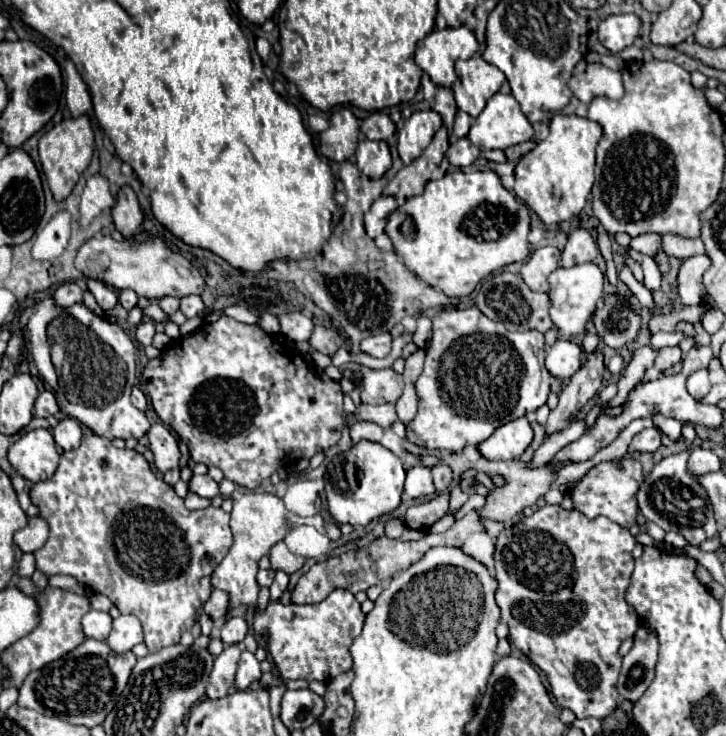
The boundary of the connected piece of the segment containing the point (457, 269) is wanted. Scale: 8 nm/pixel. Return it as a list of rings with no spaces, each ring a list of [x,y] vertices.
[[[471,166],[448,171],[442,180],[432,180],[426,184],[424,192],[406,200],[404,206],[394,210],[386,224],[386,234],[392,238],[396,254],[402,256],[404,264],[424,282],[442,290],[450,298],[468,296],[476,284],[490,272],[504,268],[512,262],[522,262],[530,254],[530,212],[516,200],[516,196],[506,190],[500,176],[492,170],[476,171]]]

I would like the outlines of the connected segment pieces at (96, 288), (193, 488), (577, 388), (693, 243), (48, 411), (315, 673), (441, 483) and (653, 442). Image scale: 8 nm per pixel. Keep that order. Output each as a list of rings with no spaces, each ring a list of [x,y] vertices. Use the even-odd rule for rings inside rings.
[[[88,278],[86,284],[88,284],[88,290],[94,294],[98,306],[100,306],[104,312],[112,310],[112,308],[118,304],[118,294],[116,294],[116,290],[112,290],[110,286],[106,286],[104,282],[90,280],[90,278]]]
[[[204,474],[204,476],[192,476],[192,480],[190,480],[190,492],[196,492],[202,498],[214,498],[214,496],[220,494],[218,492],[218,484],[208,474]]]
[[[600,350],[586,354],[584,364],[560,392],[560,402],[548,416],[548,434],[566,428],[580,414],[580,410],[598,394],[598,390],[602,388],[604,370],[604,356]]]
[[[662,236],[662,244],[664,244],[664,252],[668,256],[676,256],[676,258],[690,258],[696,254],[704,254],[704,244],[702,240],[688,240],[688,238],[680,238],[680,236]]]
[[[42,392],[38,398],[36,398],[36,404],[34,404],[34,416],[40,416],[40,418],[46,418],[46,416],[54,416],[58,412],[58,404],[56,404],[56,398],[52,392]]]
[[[336,588],[326,600],[318,602],[318,604],[308,604],[308,606],[300,606],[300,604],[282,604],[280,600],[270,600],[268,606],[264,610],[256,608],[254,612],[254,620],[252,620],[252,628],[258,636],[266,636],[266,644],[268,644],[268,652],[276,664],[276,668],[280,670],[280,674],[284,678],[292,678],[292,680],[318,680],[318,682],[330,682],[332,678],[336,678],[342,672],[348,672],[352,668],[352,658],[350,658],[350,644],[352,640],[362,632],[366,616],[360,610],[360,604],[356,602],[354,594],[342,588]]]
[[[440,462],[440,464],[432,466],[432,476],[434,476],[436,492],[444,492],[444,490],[448,490],[450,480],[452,480],[452,470],[450,470],[450,466],[448,466],[448,464]]]
[[[652,426],[652,428],[646,428],[646,430],[642,430],[640,434],[636,434],[634,436],[634,440],[630,442],[630,452],[654,452],[654,450],[658,450],[660,448],[660,436],[662,436],[662,432],[660,432],[660,428],[658,426]]]

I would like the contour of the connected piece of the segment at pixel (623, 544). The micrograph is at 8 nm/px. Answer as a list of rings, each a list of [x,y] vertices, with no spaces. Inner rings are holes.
[[[542,506],[538,508],[530,518],[524,518],[522,522],[514,524],[512,528],[504,528],[502,534],[498,536],[498,542],[496,542],[496,554],[494,554],[494,560],[496,560],[496,580],[498,580],[498,590],[496,590],[496,602],[502,610],[502,622],[508,624],[510,628],[510,636],[508,640],[522,652],[526,654],[548,678],[550,682],[550,692],[554,694],[556,698],[556,704],[560,708],[570,708],[576,718],[606,718],[618,704],[618,690],[616,690],[616,680],[618,680],[618,674],[620,674],[620,664],[622,664],[622,658],[618,656],[618,648],[624,640],[632,638],[634,632],[638,630],[638,616],[634,614],[634,610],[626,604],[624,600],[624,592],[628,588],[628,582],[630,582],[630,574],[634,570],[634,558],[632,558],[632,548],[634,548],[636,540],[634,536],[610,522],[608,518],[596,518],[596,520],[588,520],[584,514],[580,514],[578,510],[564,510],[560,506]]]

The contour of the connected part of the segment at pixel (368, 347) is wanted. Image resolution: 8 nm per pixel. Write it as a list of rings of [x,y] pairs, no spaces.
[[[386,332],[386,334],[364,338],[364,342],[360,342],[360,350],[374,358],[384,358],[390,354],[390,344],[392,344],[392,336]]]

